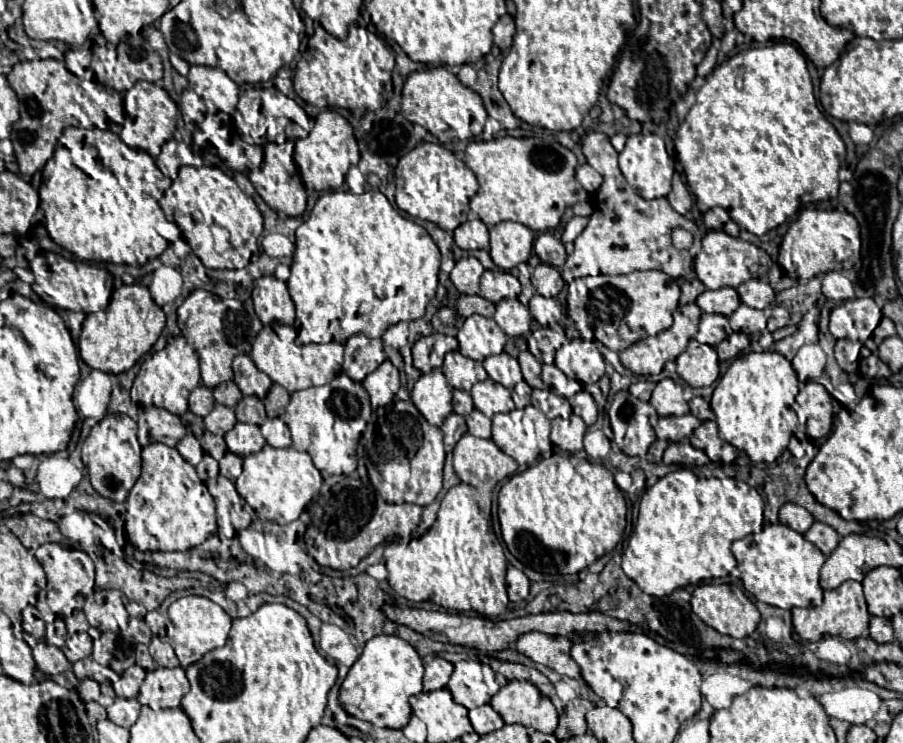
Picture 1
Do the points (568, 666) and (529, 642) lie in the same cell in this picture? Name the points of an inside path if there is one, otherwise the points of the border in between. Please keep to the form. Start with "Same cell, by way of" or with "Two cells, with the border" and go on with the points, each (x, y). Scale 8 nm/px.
Same cell, by way of (552, 657)

